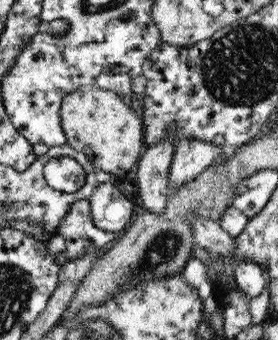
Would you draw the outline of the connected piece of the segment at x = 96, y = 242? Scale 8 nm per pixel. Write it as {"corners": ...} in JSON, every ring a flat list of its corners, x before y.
{"corners":[[76,199,70,205,62,225,55,233,64,237,69,259,82,257,82,253,86,253,88,249,100,249,106,243,115,241,118,236,94,225,90,202,86,199]]}

